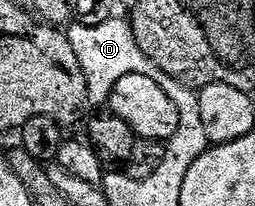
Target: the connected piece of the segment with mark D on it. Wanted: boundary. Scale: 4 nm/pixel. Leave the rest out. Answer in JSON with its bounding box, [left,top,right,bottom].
[66,17,210,147]

